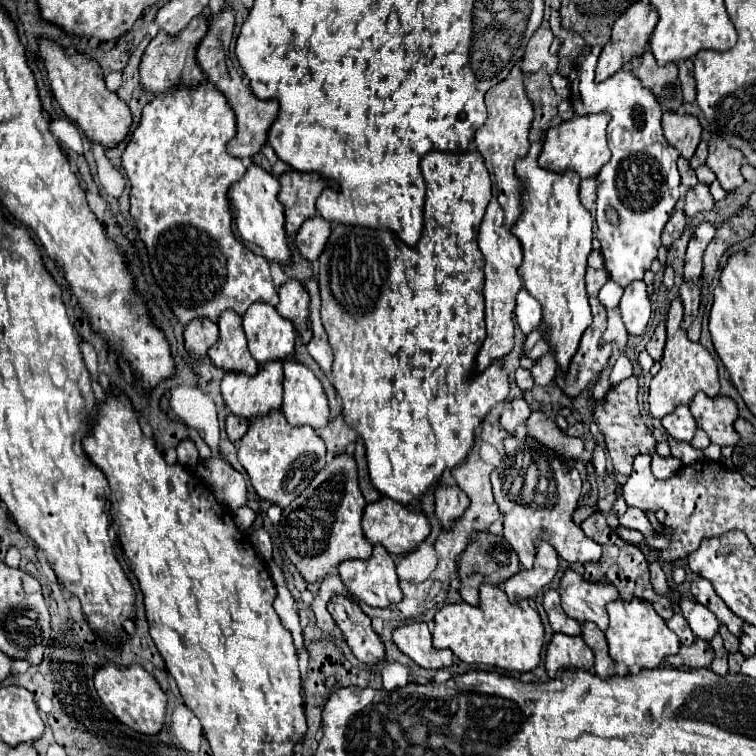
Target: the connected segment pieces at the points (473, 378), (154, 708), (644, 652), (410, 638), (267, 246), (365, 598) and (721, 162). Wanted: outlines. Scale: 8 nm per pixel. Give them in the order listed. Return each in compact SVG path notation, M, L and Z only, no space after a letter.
M428 152L420 160L422 176L426 182L426 202L424 202L424 230L416 246L406 246L404 242L398 240L396 234L390 230L370 230L362 226L346 226L346 224L336 224L322 256L318 258L320 262L320 272L318 272L318 286L320 286L320 300L322 300L322 324L326 328L330 346L334 350L334 368L332 368L332 384L342 398L344 406L344 420L350 428L358 430L358 434L364 438L366 444L366 458L368 458L368 470L370 470L370 480L374 488L378 488L382 494L386 494L392 500L398 500L402 504L414 504L426 490L428 486L434 484L442 476L444 470L454 468L456 464L462 464L462 460L468 456L472 444L474 444L474 430L480 426L484 416L500 402L508 400L508 378L506 372L502 370L502 362L494 362L488 370L482 374L474 374L474 358L478 354L478 348L482 340L486 338L486 326L484 326L484 256L476 244L478 236L478 226L484 216L484 210L490 202L492 196L492 182L490 174L484 166L482 154L480 152Z
M104 664L102 668L98 668L94 684L108 712L112 712L130 730L146 736L156 736L162 730L166 720L166 694L160 690L154 676L148 674L144 668L132 664L132 668L120 670L114 664Z
M634 598L630 602L614 600L606 604L610 624L606 628L606 642L608 642L608 652L614 662L624 662L628 668L656 668L660 662L670 656L678 654L680 650L680 640L666 628L666 622L656 614L650 602Z
M414 622L398 626L392 632L394 644L404 652L408 658L412 658L422 668L446 668L452 664L452 652L450 650L434 650L432 648L432 634L426 626L426 622Z
M252 164L242 176L242 180L232 184L230 202L232 202L232 212L234 212L234 220L236 220L236 228L240 232L238 236L242 244L250 252L266 258L268 262L278 262L280 266L288 266L290 248L288 248L286 230L284 230L284 206L276 198L278 192L280 192L278 178L266 172L264 168Z
M380 544L368 560L344 560L338 570L350 594L368 606L386 608L402 598L394 560Z
M720 136L710 138L710 154L708 154L706 164L714 170L714 174L718 176L718 180L726 192L732 192L744 184L744 178L740 174L742 152L738 148L730 146L724 138L720 138Z

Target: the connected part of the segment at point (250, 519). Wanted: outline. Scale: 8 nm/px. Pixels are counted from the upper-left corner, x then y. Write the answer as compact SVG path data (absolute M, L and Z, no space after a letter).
M244 506L244 508L238 508L238 510L236 510L234 522L236 522L236 526L238 526L242 532L248 532L250 526L254 524L254 520L256 520L256 514L254 514L252 508Z

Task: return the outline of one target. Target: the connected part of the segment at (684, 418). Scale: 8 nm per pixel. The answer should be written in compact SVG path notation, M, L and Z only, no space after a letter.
M678 406L674 412L670 412L666 418L662 418L662 426L674 440L686 440L690 442L696 432L696 420L692 418L688 406Z

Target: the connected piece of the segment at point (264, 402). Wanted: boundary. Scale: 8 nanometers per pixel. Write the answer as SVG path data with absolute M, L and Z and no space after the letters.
M282 360L260 364L254 376L248 376L244 372L226 372L222 378L222 398L232 414L244 418L264 416L270 410L278 410L282 404L282 376Z

